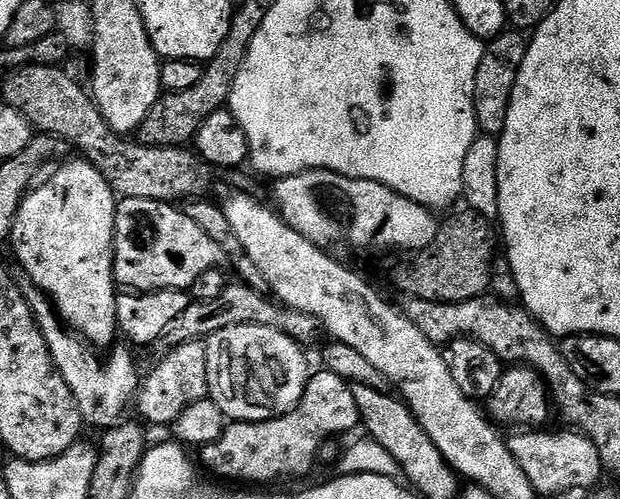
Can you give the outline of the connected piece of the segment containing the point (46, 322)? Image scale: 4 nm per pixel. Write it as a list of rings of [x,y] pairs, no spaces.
[[[34,287],[26,290],[25,296],[35,316],[41,335],[45,335],[45,343],[49,347],[49,355],[61,371],[61,379],[69,383],[69,391],[73,391],[73,399],[77,399],[77,407],[81,411],[84,422],[98,431],[106,431],[120,424],[127,404],[135,397],[139,389],[139,377],[131,370],[131,357],[125,350],[116,348],[115,357],[107,362],[99,361],[94,348],[82,337],[68,330],[51,304],[47,294]]]

